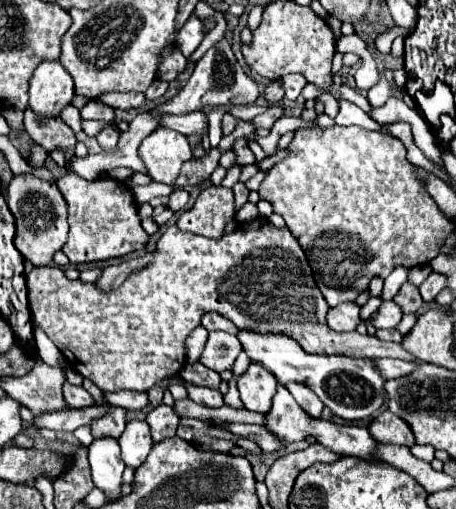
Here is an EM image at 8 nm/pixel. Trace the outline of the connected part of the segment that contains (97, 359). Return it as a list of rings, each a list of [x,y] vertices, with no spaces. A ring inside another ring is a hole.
[[[258,216],[252,222],[238,224],[232,234],[224,234],[220,240],[210,240],[192,232],[182,232],[178,226],[166,228],[156,246],[158,254],[152,264],[140,272],[132,272],[124,284],[116,290],[102,292],[94,282],[68,280],[58,266],[36,266],[26,276],[28,300],[34,322],[46,332],[46,336],[60,348],[70,368],[92,380],[104,392],[140,390],[146,392],[158,378],[180,372],[186,362],[186,338],[200,324],[204,312],[220,312],[236,324],[236,328],[248,328],[254,332],[284,332],[300,342],[306,352],[320,354],[344,354],[356,358],[400,358],[416,360],[410,352],[396,342],[384,342],[376,336],[362,336],[354,332],[334,332],[326,324],[326,300],[314,282],[308,258],[292,236],[282,226],[276,228],[268,218]]]

